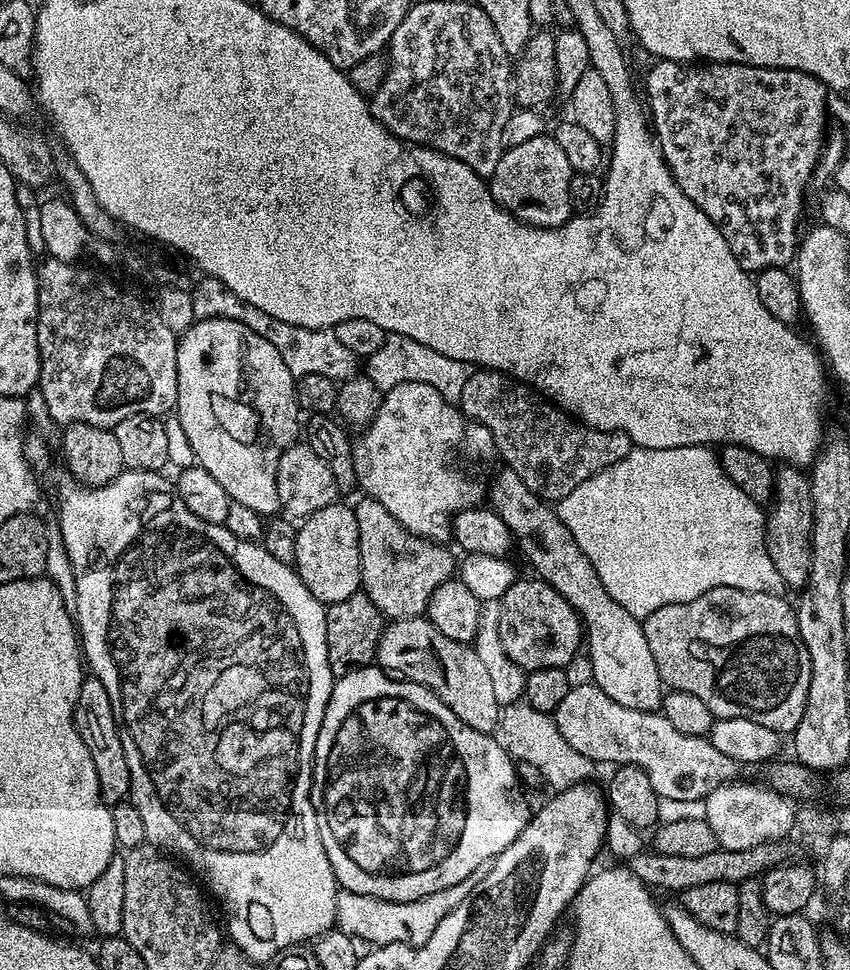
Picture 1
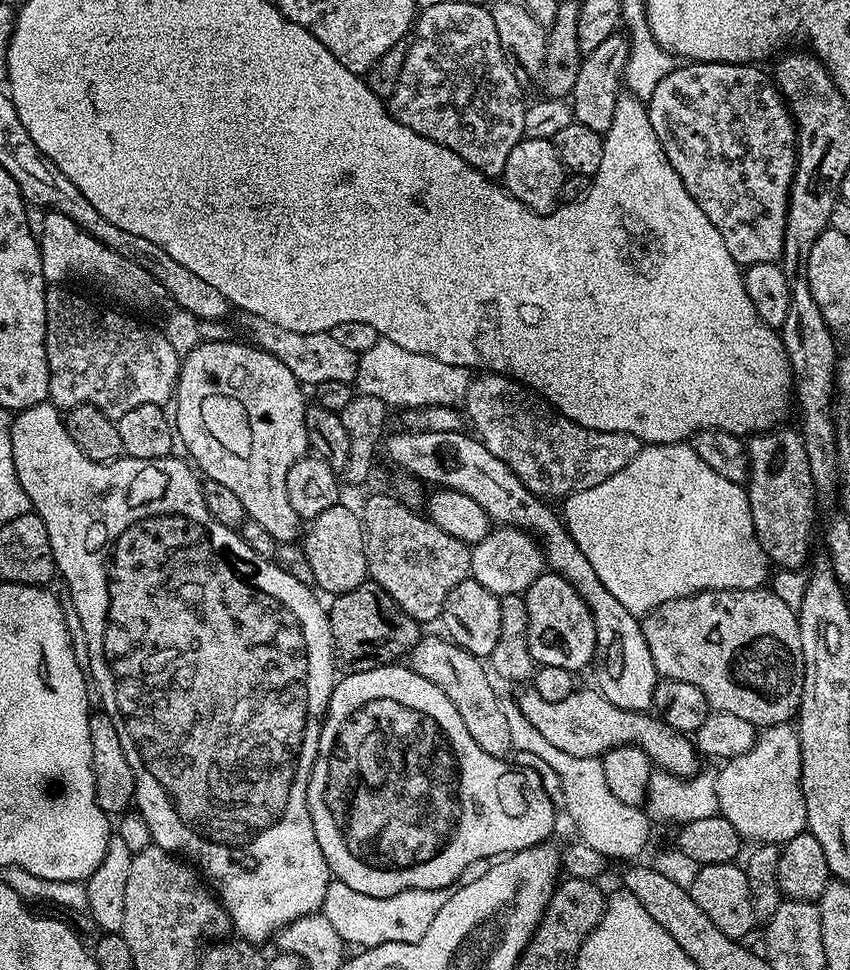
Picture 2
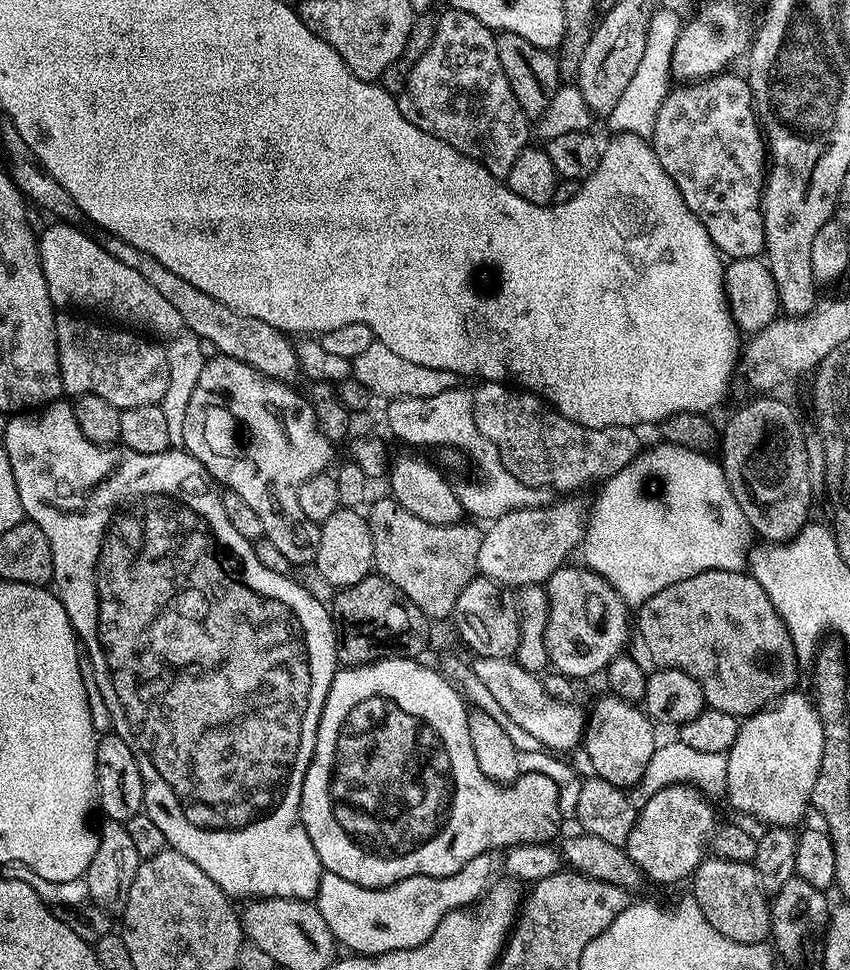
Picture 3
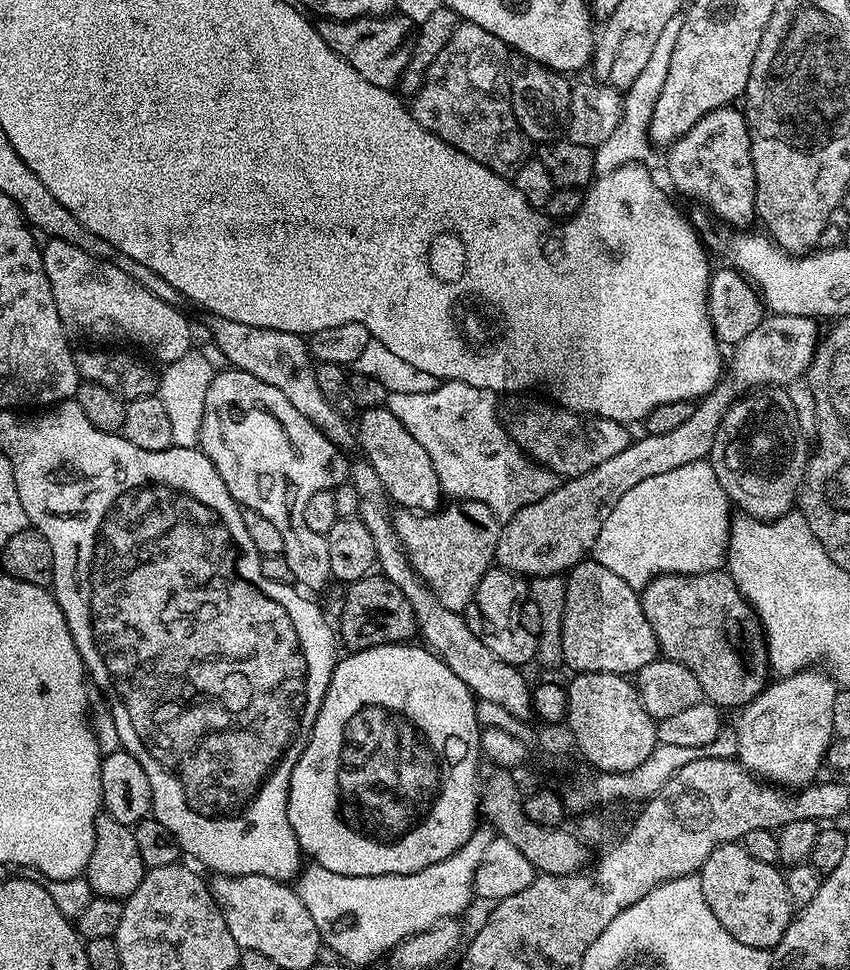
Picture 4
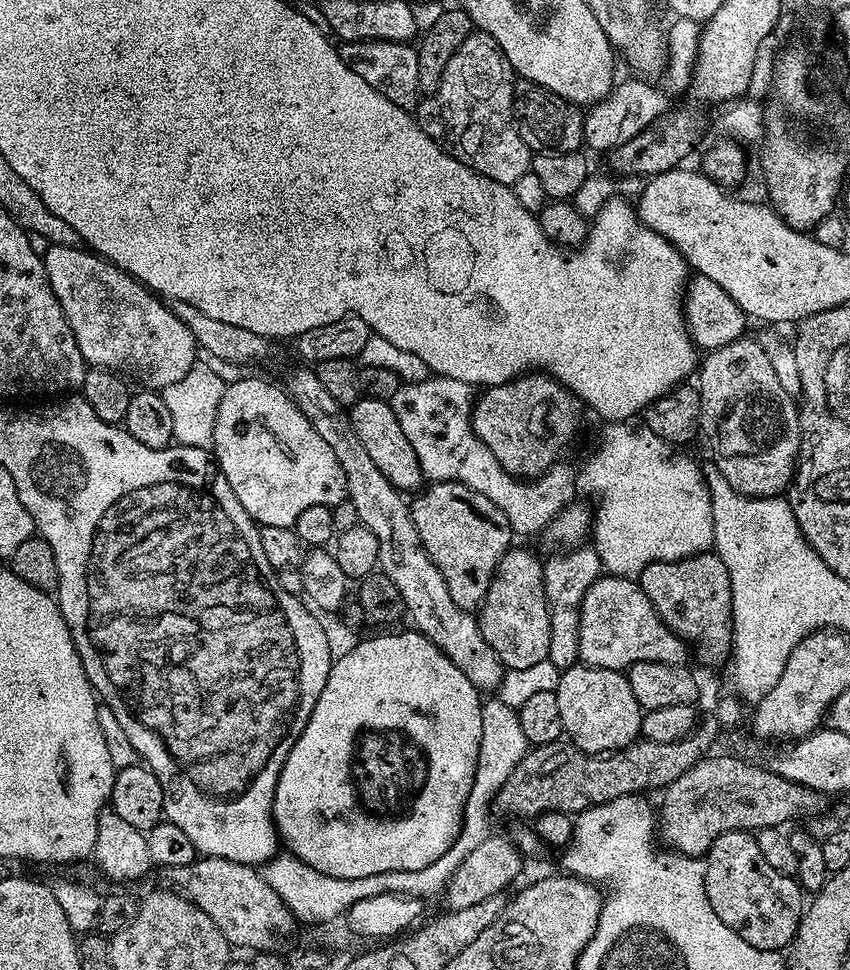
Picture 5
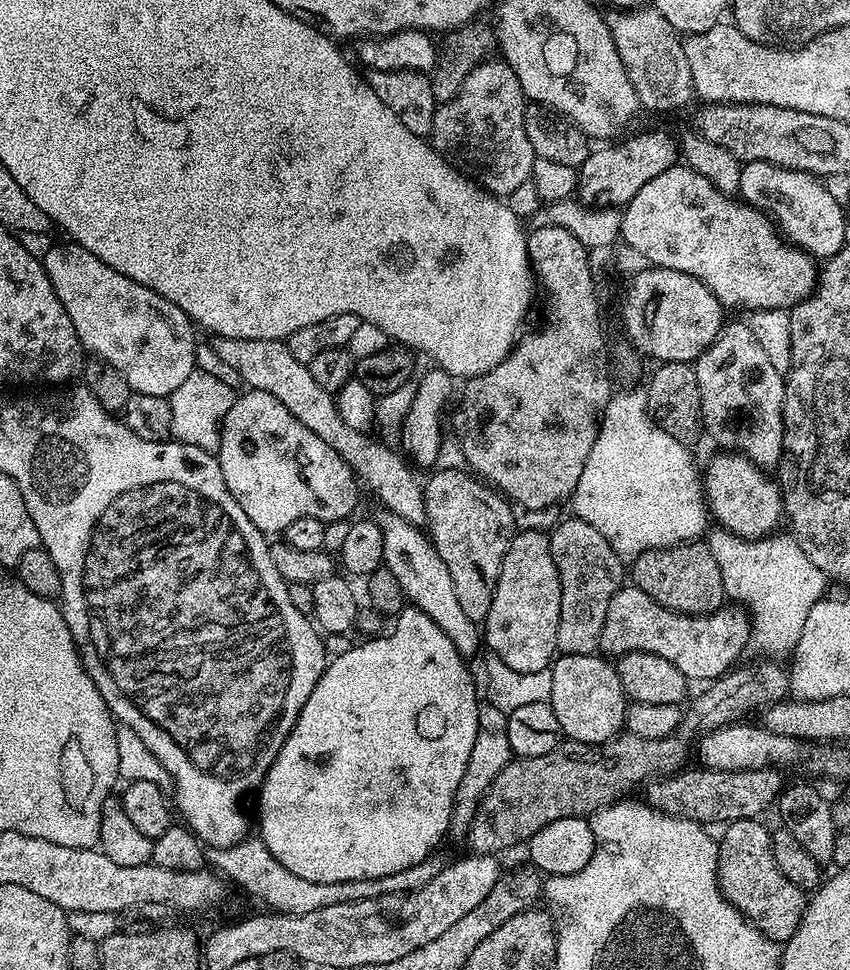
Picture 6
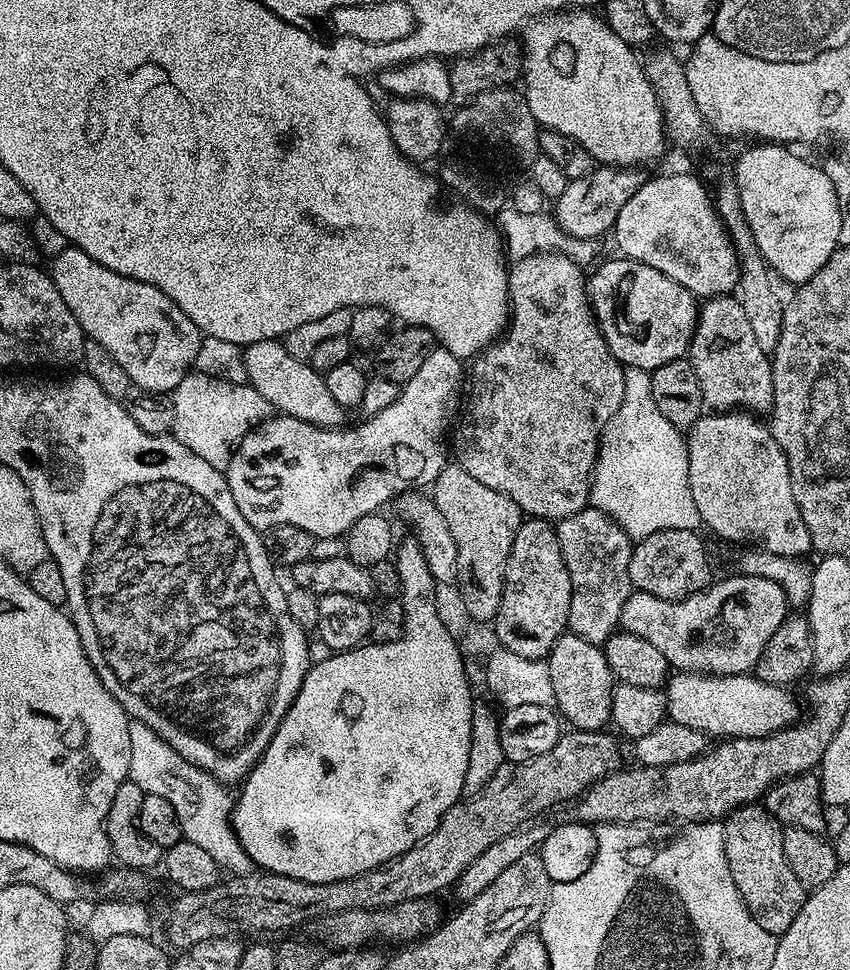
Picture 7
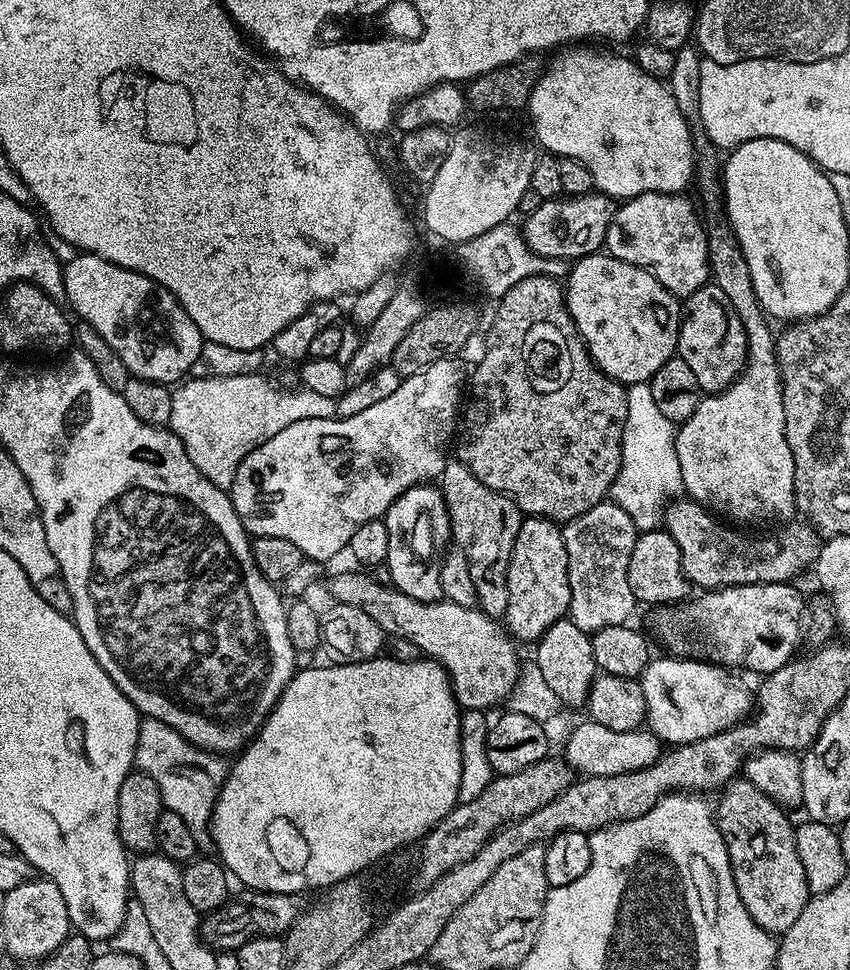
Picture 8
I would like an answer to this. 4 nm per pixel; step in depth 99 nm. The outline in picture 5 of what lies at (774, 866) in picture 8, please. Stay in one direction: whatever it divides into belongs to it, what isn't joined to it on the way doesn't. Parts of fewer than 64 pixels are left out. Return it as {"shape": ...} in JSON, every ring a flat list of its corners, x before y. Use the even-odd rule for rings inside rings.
{"shape":[[727,832,712,843,706,853,704,885,706,898,710,898,710,906,714,906,714,914,718,914,718,918,722,918,742,942,750,942,750,946,758,950,780,952,795,940,800,919,804,916,806,893,793,877,774,870,774,866,766,862,752,832]]}

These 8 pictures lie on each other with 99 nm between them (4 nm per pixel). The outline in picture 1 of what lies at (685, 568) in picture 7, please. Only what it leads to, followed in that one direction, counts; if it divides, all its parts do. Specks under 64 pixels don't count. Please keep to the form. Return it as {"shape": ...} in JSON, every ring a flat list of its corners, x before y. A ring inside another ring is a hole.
{"shape":[[711,588,698,598,690,602,667,604,654,614,643,617,646,642,650,646,650,654,654,654,654,662,658,665,658,674,662,678,665,689,673,692,694,694,706,706,710,706,713,717,716,718,750,718,750,722,758,722,762,726,770,726,770,730,781,734,791,734,796,731,798,722,802,722,802,710,806,710,806,694,810,694,810,654,806,654,806,646,798,634,798,618,795,607,787,604,784,596,762,594,761,592,747,592,733,588]]}

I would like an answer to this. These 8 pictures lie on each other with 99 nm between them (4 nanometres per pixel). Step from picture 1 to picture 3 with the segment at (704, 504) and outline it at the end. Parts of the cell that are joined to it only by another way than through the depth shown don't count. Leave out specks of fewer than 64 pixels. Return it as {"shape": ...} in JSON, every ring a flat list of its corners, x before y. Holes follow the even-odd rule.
{"shape":[[660,442,657,445,649,452,648,449,641,451,621,472,603,481,596,505,593,508,591,505,586,516,583,563,606,578,629,606,644,604,654,598,658,590,666,590,666,586,674,586,674,582,682,582,706,570,745,571,748,553,754,547,752,527,730,490,730,482,726,482,719,459,677,444]]}

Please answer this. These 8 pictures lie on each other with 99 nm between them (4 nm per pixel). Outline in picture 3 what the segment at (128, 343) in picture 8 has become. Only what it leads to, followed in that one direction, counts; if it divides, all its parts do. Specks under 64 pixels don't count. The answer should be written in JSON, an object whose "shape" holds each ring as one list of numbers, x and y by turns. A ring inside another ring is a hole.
{"shape":[[52,222,38,236,42,274,50,290,53,305,60,310,89,308,92,312,105,312,109,321,119,322,132,330,151,334,156,338,171,338,185,331,182,318,170,302,150,286,142,274,118,262,113,254,104,249,103,243,87,236,80,228,72,228,68,222],[116,320,121,320,116,321],[124,323,124,324,123,324],[153,332,153,333,152,333],[164,336,164,337,160,337]]}

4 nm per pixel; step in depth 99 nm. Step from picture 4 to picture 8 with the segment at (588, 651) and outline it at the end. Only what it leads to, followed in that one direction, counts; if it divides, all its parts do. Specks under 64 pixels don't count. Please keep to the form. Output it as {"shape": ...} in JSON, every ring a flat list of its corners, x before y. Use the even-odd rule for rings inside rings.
{"shape":[[795,583,787,584,739,584,738,586,730,586,729,588,713,588,704,590,699,593,700,597,689,599,687,602,681,602,675,606,664,606,659,609,660,612,656,616,656,632,660,635,660,640,665,644,667,651,672,654,685,655,689,653,694,658,707,658,711,663,727,666,732,670,740,670,736,668,749,668,752,672,760,672,759,674,767,674,778,670,782,666,786,666,789,660,793,659,796,647,802,644,802,633,804,630,804,611,806,596,796,589]]}

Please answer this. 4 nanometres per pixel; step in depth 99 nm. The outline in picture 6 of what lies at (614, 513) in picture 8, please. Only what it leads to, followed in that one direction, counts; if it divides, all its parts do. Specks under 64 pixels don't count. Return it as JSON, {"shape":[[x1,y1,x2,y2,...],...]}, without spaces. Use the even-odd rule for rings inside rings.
{"shape":[[575,518,561,519,551,529,548,537,550,554,554,558,554,566,558,566,558,578,562,582,562,614,558,614,558,642,556,651,560,654,593,654,600,648,600,635,606,618,606,610,626,580,626,564,620,555,590,526,590,522,582,522]]}

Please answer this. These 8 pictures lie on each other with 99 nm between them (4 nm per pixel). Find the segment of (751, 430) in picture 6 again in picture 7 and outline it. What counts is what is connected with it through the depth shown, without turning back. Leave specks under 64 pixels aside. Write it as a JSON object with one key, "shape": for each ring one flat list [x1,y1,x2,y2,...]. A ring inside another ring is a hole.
{"shape":[[735,295,710,296,699,305,687,359,694,366,694,374,698,374,698,386,702,386,702,398,709,409,747,410,753,414,764,414,771,409,772,361,769,353,758,346,749,319]]}

